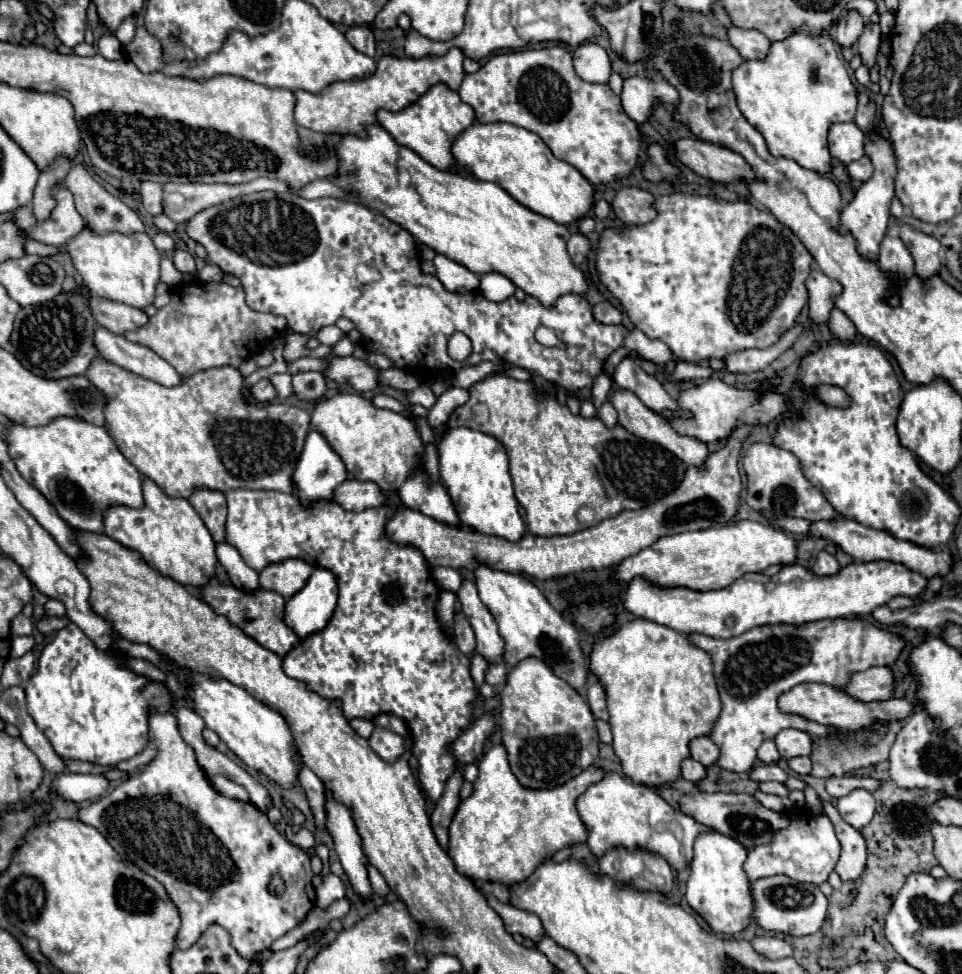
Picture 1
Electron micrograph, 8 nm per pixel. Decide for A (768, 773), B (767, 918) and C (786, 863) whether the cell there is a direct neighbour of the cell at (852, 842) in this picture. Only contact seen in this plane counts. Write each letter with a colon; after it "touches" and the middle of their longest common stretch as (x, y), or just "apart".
A: apart
B: apart
C: touches (836, 836)

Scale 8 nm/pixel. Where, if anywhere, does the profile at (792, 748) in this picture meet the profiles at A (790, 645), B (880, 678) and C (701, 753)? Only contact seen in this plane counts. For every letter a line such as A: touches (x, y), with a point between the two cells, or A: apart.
A: touches (795, 729)
B: apart
C: apart

